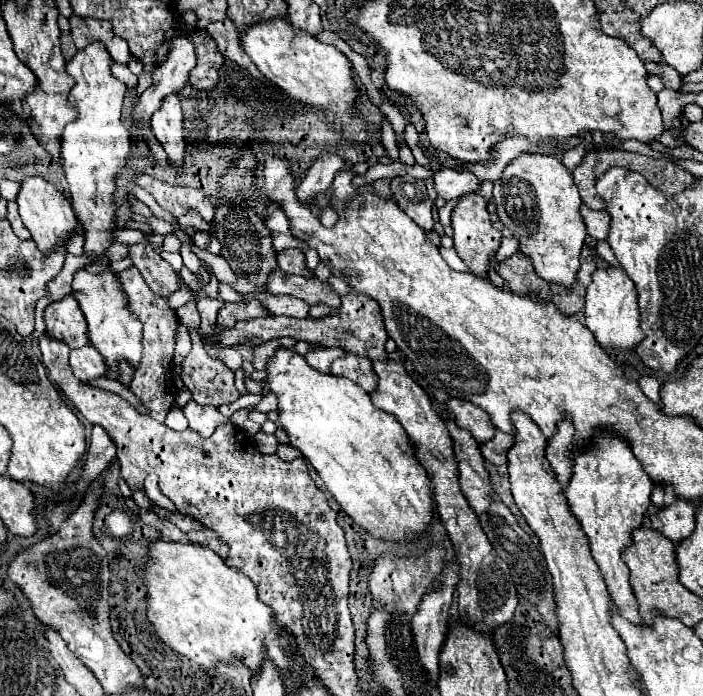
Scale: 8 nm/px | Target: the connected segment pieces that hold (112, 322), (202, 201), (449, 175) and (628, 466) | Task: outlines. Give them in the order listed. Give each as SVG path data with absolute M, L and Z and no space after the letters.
M83 268L75 272L73 278L73 294L77 296L77 302L85 314L87 320L87 332L89 332L89 344L101 352L105 358L105 366L109 372L105 372L105 378L117 380L119 378L119 364L121 360L127 360L133 368L139 368L141 362L141 322L127 310L125 294L121 292L121 284L117 282L115 274L105 270L103 274L89 274Z
M139 172L135 182L139 186L143 186L157 200L157 204L161 208L169 210L171 214L181 216L181 214L187 214L189 210L197 210L207 224L213 222L215 208L213 208L213 204L209 202L209 198L201 190L183 188L183 186L171 186L171 184L161 182L161 180L153 178L151 174L145 174L145 172Z
M441 168L433 180L435 180L435 192L443 200L455 200L479 188L479 180L473 174L457 172L451 168Z
M599 428L583 448L575 452L575 468L565 496L569 500L573 516L581 522L583 532L589 536L591 556L599 564L607 590L617 604L619 612L639 624L639 606L629 586L629 568L621 560L621 550L631 544L631 532L641 526L643 514L649 508L649 496L653 490L653 480L641 468L641 462L633 456L629 440L623 440L621 434Z

